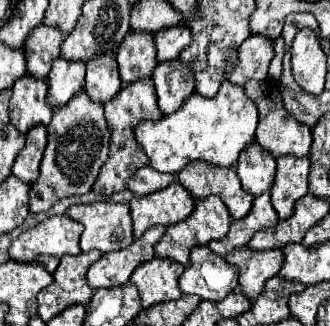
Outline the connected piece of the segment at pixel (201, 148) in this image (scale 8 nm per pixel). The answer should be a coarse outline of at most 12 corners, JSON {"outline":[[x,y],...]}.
{"outline":[[224,80],[176,112],[140,122],[150,168],[234,166],[258,110]]}

